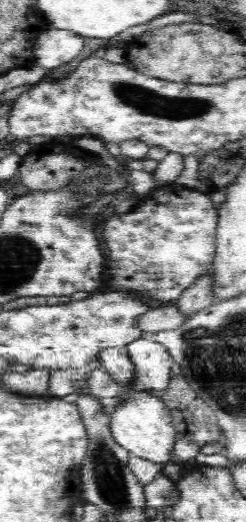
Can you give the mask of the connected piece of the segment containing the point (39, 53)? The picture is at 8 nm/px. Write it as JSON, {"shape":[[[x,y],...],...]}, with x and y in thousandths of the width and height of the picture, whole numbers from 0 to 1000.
{"shape":[[[220,54],[187,56],[154,67],[138,88],[138,123],[211,132],[301,115],[341,92],[341,71],[301,59]]]}

